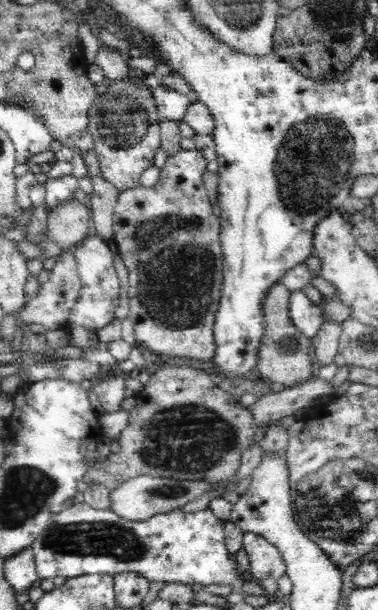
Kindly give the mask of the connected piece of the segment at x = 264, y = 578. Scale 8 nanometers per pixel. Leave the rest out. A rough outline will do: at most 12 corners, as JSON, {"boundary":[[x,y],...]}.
{"boundary":[[244,532],[251,572],[269,594],[286,575],[281,552],[264,536]]}

